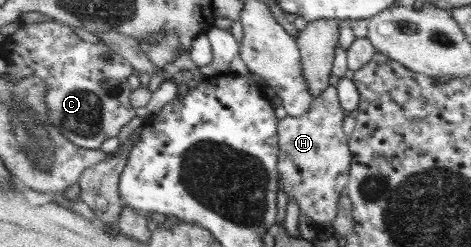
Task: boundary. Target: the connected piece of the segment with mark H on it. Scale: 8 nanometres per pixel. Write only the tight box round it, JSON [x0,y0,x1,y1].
[277,86,353,231]

